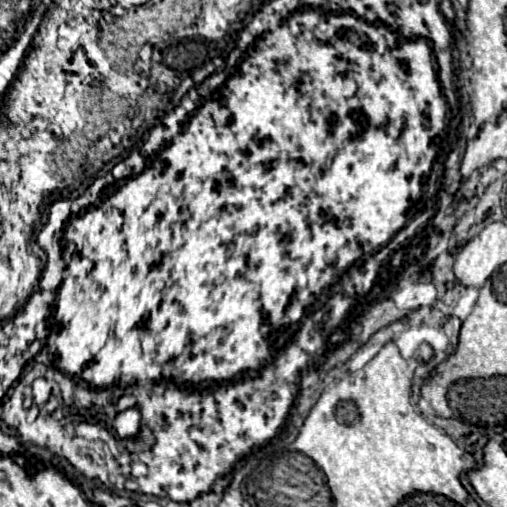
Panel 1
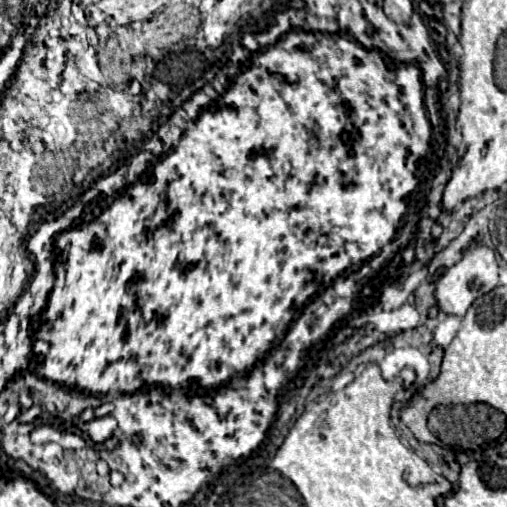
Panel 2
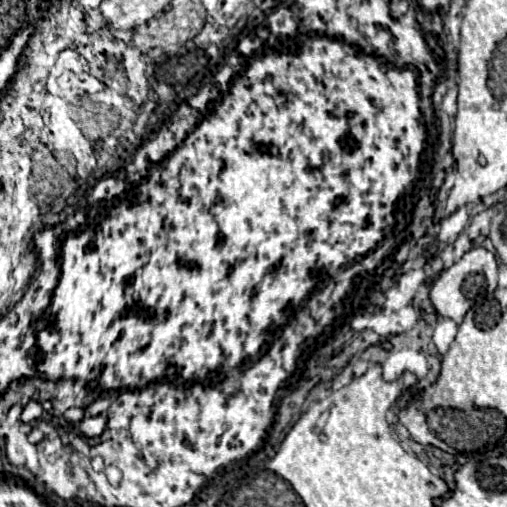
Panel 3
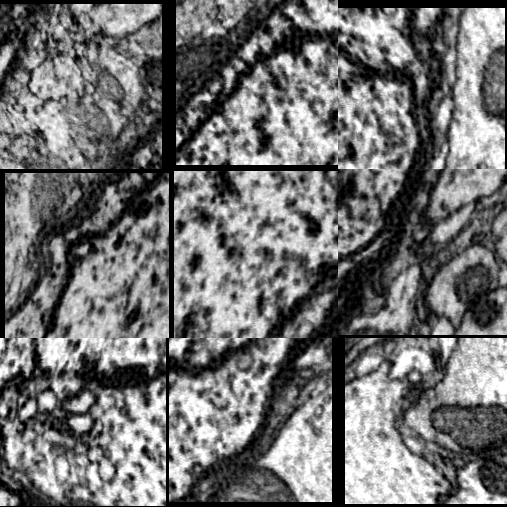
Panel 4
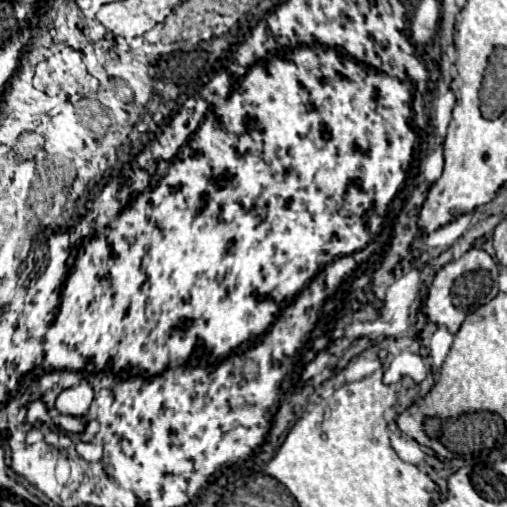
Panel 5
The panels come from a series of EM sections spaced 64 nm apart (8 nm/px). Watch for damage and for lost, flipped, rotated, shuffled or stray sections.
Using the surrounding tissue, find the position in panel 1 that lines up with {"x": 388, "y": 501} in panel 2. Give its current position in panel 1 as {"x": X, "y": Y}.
{"x": 410, "y": 480}

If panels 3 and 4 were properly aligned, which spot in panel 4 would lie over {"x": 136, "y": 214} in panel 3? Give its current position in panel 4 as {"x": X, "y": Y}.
{"x": 140, "y": 217}

